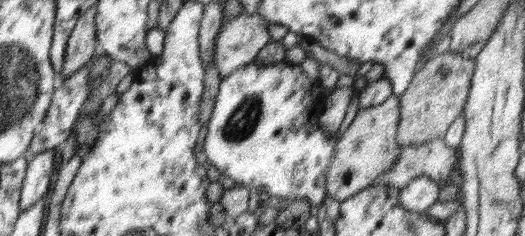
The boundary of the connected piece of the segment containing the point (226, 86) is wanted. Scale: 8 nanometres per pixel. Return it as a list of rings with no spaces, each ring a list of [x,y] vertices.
[[[280,62],[275,64],[268,64],[260,67],[254,63],[245,65],[243,68],[234,71],[225,77],[220,83],[219,91],[213,107],[211,118],[208,120],[208,132],[204,142],[204,153],[207,157],[207,165],[214,165],[218,171],[224,173],[226,177],[234,179],[236,185],[248,188],[262,187],[269,196],[281,197],[286,201],[294,201],[294,199],[307,199],[308,203],[314,205],[322,205],[325,197],[325,183],[327,180],[327,173],[329,172],[329,165],[335,152],[335,145],[337,144],[337,137],[335,134],[327,136],[319,124],[318,113],[315,109],[318,107],[317,103],[312,99],[312,86],[317,81],[308,77],[306,72],[302,70],[301,65],[289,64],[288,62]]]

